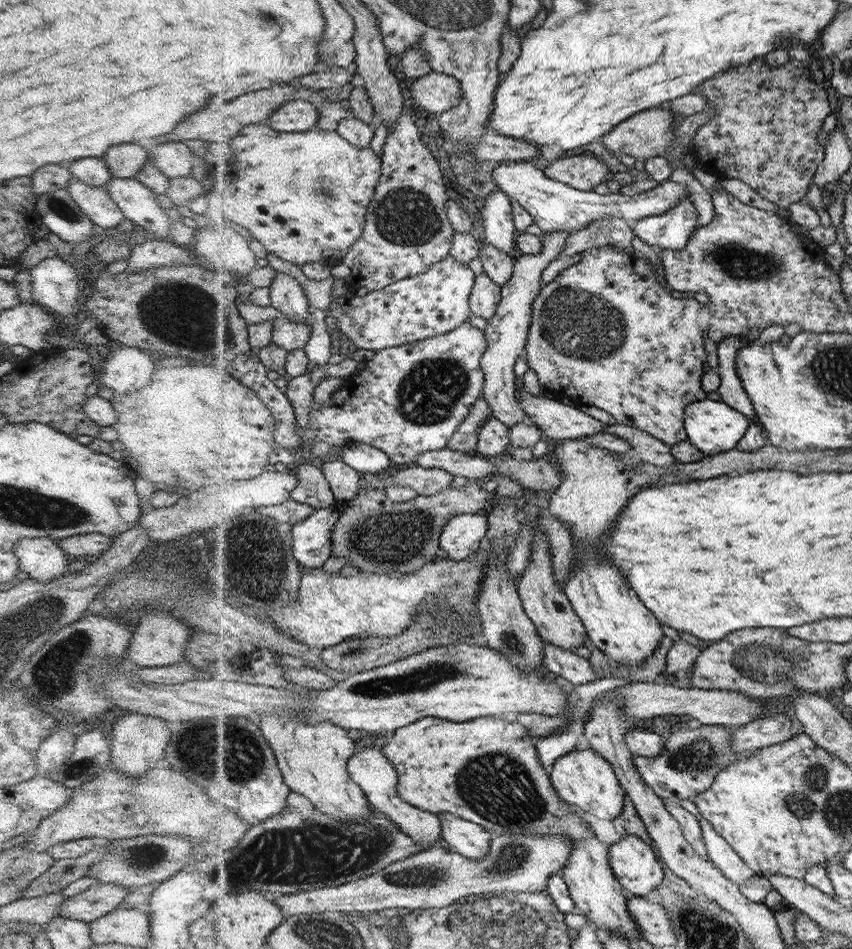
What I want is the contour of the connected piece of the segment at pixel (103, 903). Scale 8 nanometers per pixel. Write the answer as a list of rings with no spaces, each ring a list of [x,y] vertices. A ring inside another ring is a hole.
[[[99,883],[76,896],[66,897],[58,915],[89,923],[117,908],[133,888],[112,883]]]

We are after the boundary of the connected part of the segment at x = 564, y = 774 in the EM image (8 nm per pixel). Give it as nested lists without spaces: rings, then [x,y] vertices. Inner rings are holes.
[[[572,749],[558,758],[550,771],[550,780],[562,801],[611,821],[618,816],[618,812],[622,812],[624,806],[624,790],[622,784],[618,784],[618,779],[614,776],[614,766],[593,749]]]

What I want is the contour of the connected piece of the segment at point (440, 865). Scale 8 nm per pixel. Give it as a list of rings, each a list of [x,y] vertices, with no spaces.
[[[524,834],[497,835],[491,840],[490,852],[479,861],[472,861],[458,851],[440,846],[424,850],[420,854],[395,862],[386,870],[342,886],[322,888],[318,890],[284,894],[278,899],[283,906],[285,915],[290,918],[296,915],[330,913],[338,915],[341,912],[359,912],[361,914],[378,912],[386,908],[436,909],[454,904],[465,896],[486,893],[506,894],[506,892],[536,892],[545,890],[547,878],[552,873],[558,874],[567,863],[571,851],[571,838],[567,834],[544,834],[543,836],[524,836]]]

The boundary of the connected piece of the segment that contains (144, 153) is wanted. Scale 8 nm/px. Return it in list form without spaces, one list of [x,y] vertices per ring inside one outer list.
[[[126,142],[114,144],[103,157],[112,177],[128,179],[140,173],[149,156],[150,151],[145,143]]]

